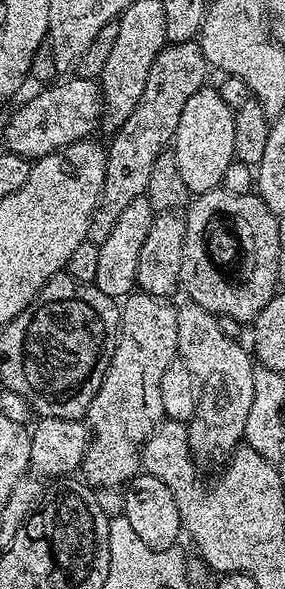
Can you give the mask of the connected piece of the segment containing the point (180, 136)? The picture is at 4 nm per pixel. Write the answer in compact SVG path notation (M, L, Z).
M204 87L197 91L185 103L185 111L181 111L181 123L177 123L177 131L173 142L173 154L177 168L185 181L188 191L193 195L208 193L220 188L225 179L225 170L235 160L233 147L233 123L235 110L230 109L219 94L218 88Z

